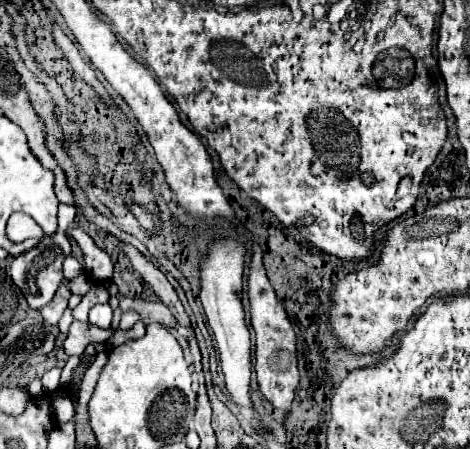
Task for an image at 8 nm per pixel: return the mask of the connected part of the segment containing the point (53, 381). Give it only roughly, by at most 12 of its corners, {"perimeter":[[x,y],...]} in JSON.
{"perimeter":[[51,368],[41,376],[43,392],[59,386],[61,368]]}

